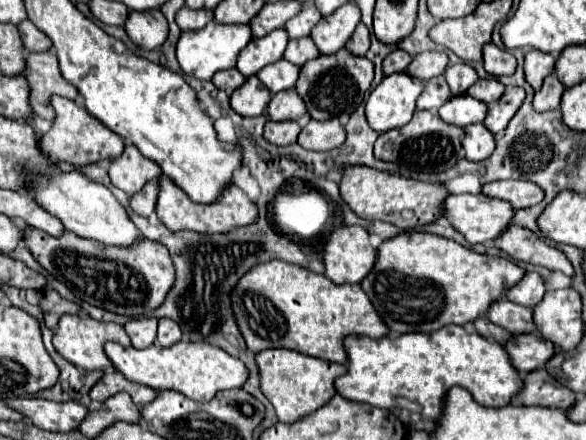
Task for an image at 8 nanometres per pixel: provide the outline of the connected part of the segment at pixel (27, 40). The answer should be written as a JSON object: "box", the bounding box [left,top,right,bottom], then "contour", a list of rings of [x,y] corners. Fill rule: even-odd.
{"box":[17,20,51,52],"contour":[[[25,20],[17,28],[19,28],[21,40],[23,40],[27,52],[43,52],[43,50],[51,48],[51,40],[41,30],[37,30],[37,26],[33,22]]]}

